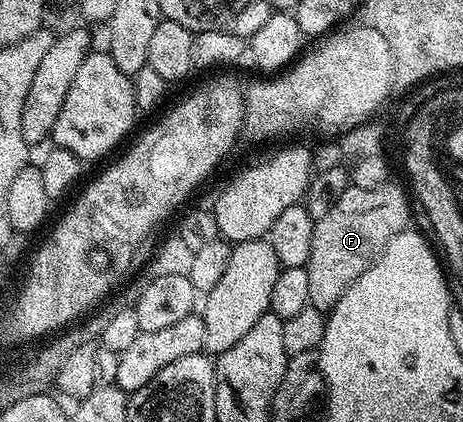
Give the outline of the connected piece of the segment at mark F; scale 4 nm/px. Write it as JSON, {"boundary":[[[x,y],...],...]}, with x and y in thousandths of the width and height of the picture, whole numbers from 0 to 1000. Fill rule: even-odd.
{"boundary":[[[838,434],[823,443],[771,443],[752,436],[749,448],[711,491],[711,502],[693,509],[693,519],[680,524],[676,538],[676,585],[667,585],[667,614],[659,630],[667,652],[667,709],[678,732],[713,737],[724,730],[737,699],[754,690],[754,680],[801,628],[803,618],[825,600],[827,590],[870,543],[881,540],[890,521],[890,488],[883,483],[881,460],[862,438]]]}

